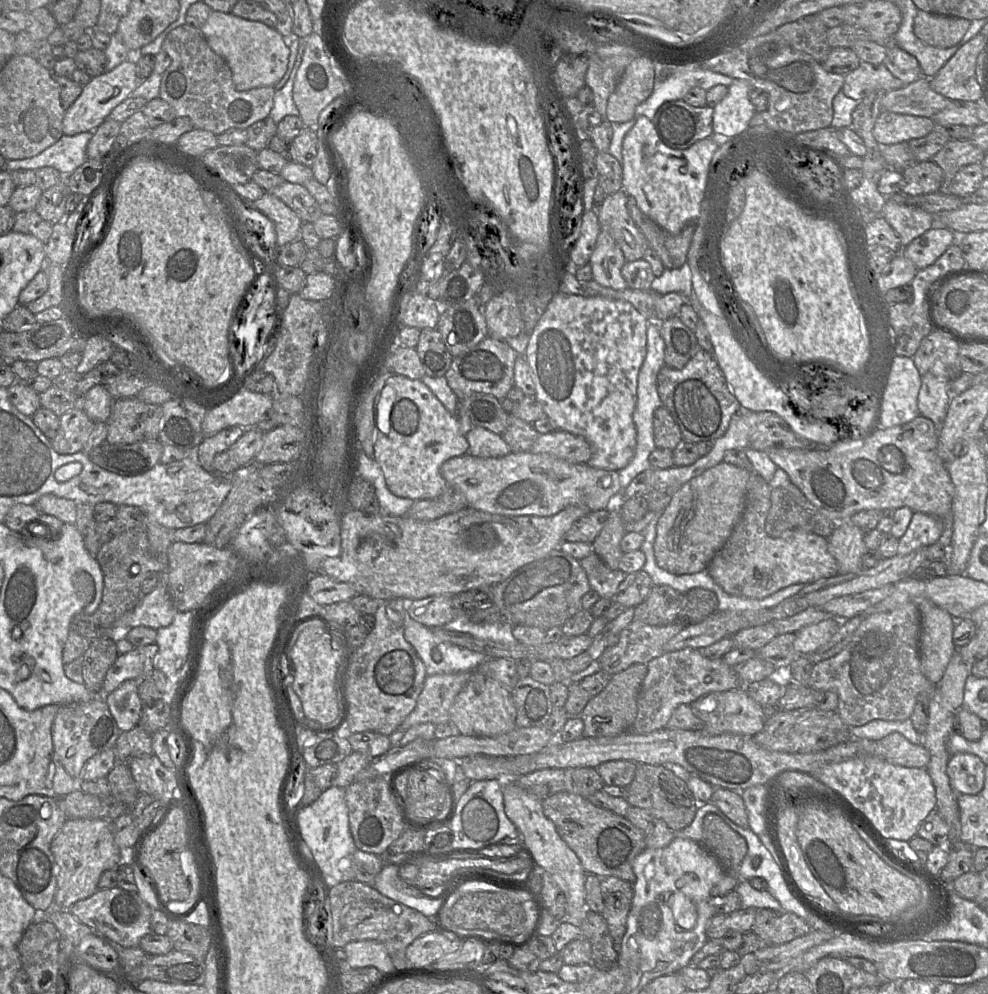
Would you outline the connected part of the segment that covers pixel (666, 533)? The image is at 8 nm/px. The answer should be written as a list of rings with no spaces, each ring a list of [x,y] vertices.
[[[721,462],[686,482],[671,498],[656,526],[657,565],[675,575],[704,571],[741,519],[751,472]]]

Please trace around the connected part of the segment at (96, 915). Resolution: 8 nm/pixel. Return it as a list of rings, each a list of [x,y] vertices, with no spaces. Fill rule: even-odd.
[[[120,887],[97,890],[90,897],[76,902],[70,913],[83,924],[122,947],[139,946],[140,940],[151,931],[152,909],[138,892],[130,892]]]

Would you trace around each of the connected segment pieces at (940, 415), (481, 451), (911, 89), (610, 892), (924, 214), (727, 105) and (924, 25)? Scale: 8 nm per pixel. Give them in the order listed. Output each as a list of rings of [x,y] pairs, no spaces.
[[[932,373],[921,376],[922,383],[918,394],[918,409],[920,415],[930,419],[936,428],[942,425],[950,403],[946,391],[946,383]]]
[[[474,426],[466,434],[469,443],[469,454],[480,458],[502,457],[511,452],[502,438],[483,427]]]
[[[921,77],[917,81],[905,85],[900,89],[886,92],[883,95],[883,98],[881,99],[881,112],[889,111],[889,112],[894,112],[899,114],[908,114],[908,115],[924,116],[924,117],[932,118],[933,115],[935,115],[937,112],[947,107],[950,104],[950,101],[960,101],[960,100],[950,100],[944,97],[943,95],[937,93],[931,88],[929,78]]]
[[[614,876],[601,879],[601,891],[605,904],[602,915],[608,924],[615,948],[620,953],[634,897],[633,885],[626,880]]]
[[[893,198],[886,199],[881,216],[900,237],[902,248],[936,224],[934,215],[918,207],[900,204]]]
[[[734,79],[728,86],[727,95],[714,107],[715,133],[736,137],[747,131],[749,122],[756,113],[749,98],[751,88],[749,82],[741,79]]]
[[[918,9],[913,31],[923,43],[945,49],[957,45],[970,24],[971,21],[965,18],[932,14]]]

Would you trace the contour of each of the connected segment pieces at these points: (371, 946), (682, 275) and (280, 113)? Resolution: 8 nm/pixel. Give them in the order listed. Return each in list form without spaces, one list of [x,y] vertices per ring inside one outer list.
[[[355,940],[344,946],[351,968],[373,966],[381,973],[394,969],[392,959],[383,943],[376,940]]]
[[[686,262],[676,269],[665,268],[661,276],[654,278],[651,290],[661,295],[678,292],[685,295],[691,304],[696,295],[693,290],[692,273],[689,264]]]
[[[299,38],[298,53],[290,77],[280,90],[275,91],[273,107],[270,111],[269,117],[276,124],[278,124],[287,115],[300,116],[299,111],[293,101],[292,92],[305,48],[306,38]]]

